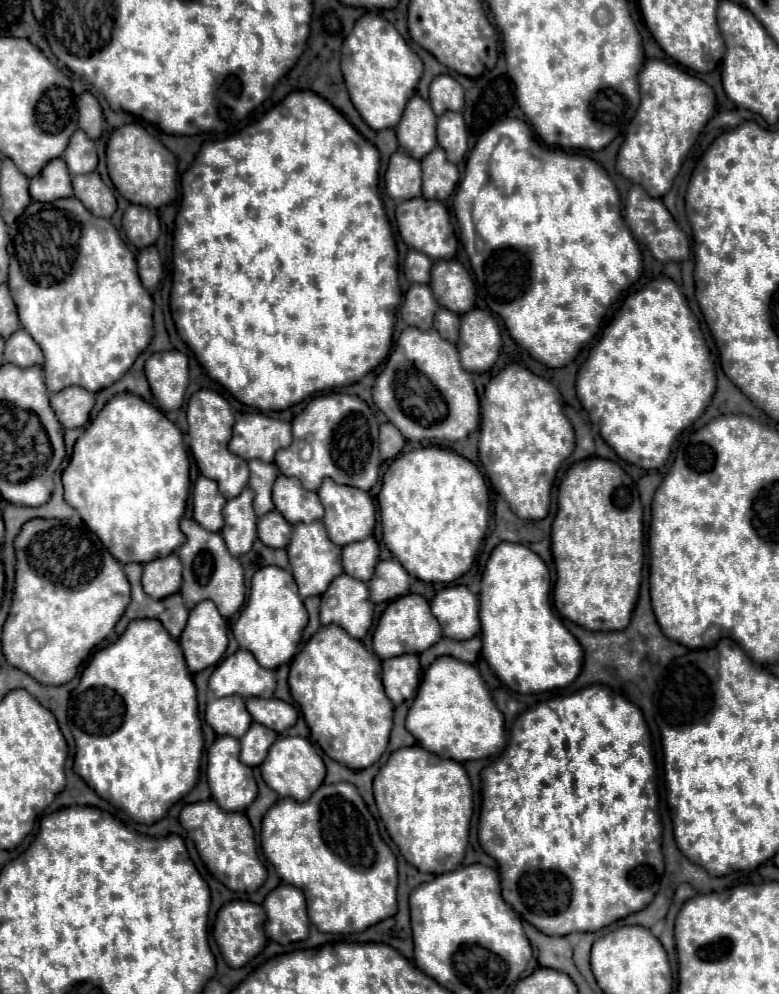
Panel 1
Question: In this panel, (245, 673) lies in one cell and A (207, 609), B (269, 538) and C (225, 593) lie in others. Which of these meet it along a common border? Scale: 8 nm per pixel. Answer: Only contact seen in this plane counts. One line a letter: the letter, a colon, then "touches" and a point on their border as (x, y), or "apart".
A: touches (221, 659)
B: apart
C: apart

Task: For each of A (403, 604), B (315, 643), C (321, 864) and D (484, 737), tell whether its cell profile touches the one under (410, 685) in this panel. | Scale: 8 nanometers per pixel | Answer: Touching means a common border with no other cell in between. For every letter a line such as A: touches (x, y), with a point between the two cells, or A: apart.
A: touches (400, 654)
B: touches (383, 686)
C: apart
D: touches (418, 686)

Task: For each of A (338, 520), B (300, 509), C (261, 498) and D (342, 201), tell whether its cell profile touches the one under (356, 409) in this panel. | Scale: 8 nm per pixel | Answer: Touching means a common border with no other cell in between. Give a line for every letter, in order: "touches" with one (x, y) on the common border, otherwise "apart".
A: touches (341, 484)
B: touches (299, 481)
C: touches (277, 467)
D: touches (323, 392)

